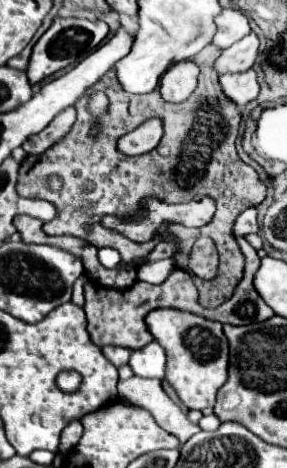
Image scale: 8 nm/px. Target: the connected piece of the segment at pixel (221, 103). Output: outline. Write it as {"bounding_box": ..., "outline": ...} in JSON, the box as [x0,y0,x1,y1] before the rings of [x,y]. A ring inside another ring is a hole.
{"bounding_box":[18,44,266,308],"outline":[[[208,44],[202,52],[192,56],[192,62],[198,64],[200,76],[198,76],[198,86],[194,94],[182,102],[182,104],[166,104],[162,100],[160,92],[154,90],[150,94],[130,94],[124,92],[116,72],[110,70],[94,88],[92,92],[104,92],[108,94],[108,112],[102,116],[92,116],[88,112],[88,100],[82,98],[80,104],[76,106],[78,110],[78,120],[70,134],[60,142],[54,144],[48,152],[42,156],[28,156],[22,166],[20,166],[20,178],[18,178],[18,194],[24,198],[40,198],[48,200],[56,206],[58,214],[56,220],[44,224],[46,234],[70,234],[88,240],[90,244],[104,244],[110,248],[116,248],[122,254],[122,260],[134,262],[146,258],[154,246],[158,244],[160,234],[156,234],[152,240],[138,244],[114,230],[106,230],[100,226],[100,218],[106,214],[116,216],[120,219],[144,219],[144,210],[140,202],[146,196],[158,196],[160,200],[168,203],[188,202],[188,200],[198,200],[204,196],[212,196],[216,200],[216,216],[210,224],[202,228],[186,228],[186,226],[172,226],[172,232],[178,236],[184,236],[182,242],[182,252],[176,254],[178,266],[186,272],[188,268],[188,258],[192,244],[204,234],[210,236],[216,242],[216,248],[220,252],[220,274],[218,278],[206,282],[200,278],[194,278],[194,284],[198,286],[200,292],[200,304],[206,308],[220,306],[226,302],[232,294],[234,288],[238,286],[238,280],[242,280],[244,274],[244,256],[240,252],[240,246],[234,238],[232,226],[238,218],[240,212],[246,208],[258,206],[266,198],[266,184],[260,180],[258,172],[242,162],[236,154],[236,136],[238,136],[238,126],[242,120],[242,114],[238,106],[224,96],[220,82],[218,82],[218,72],[214,70],[214,62],[220,56],[220,48],[214,44]],[[148,118],[160,118],[164,122],[164,136],[162,144],[170,148],[170,154],[162,158],[156,150],[142,154],[142,156],[124,156],[118,152],[118,138],[132,132],[138,128],[144,120]],[[100,122],[102,132],[96,138],[90,138],[90,126]],[[52,175],[57,175],[62,179],[62,188],[54,192],[48,186],[48,180]]]}

